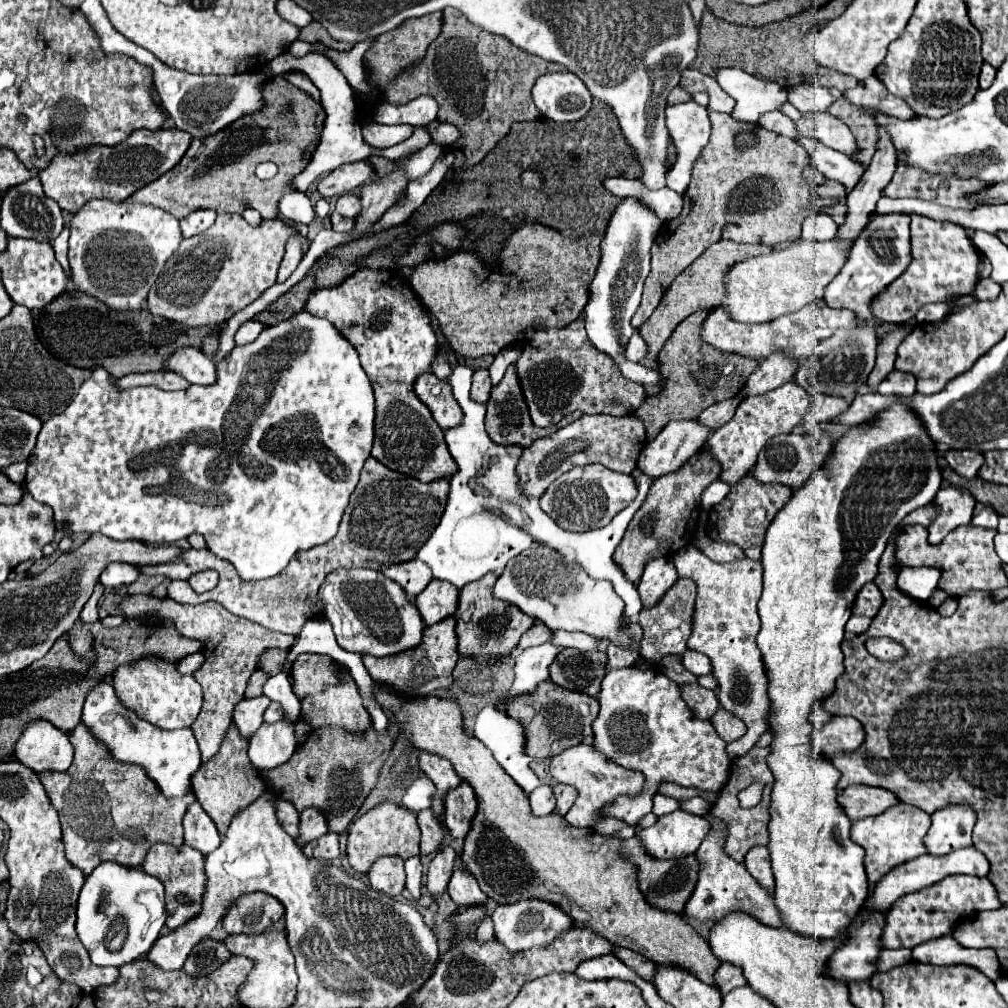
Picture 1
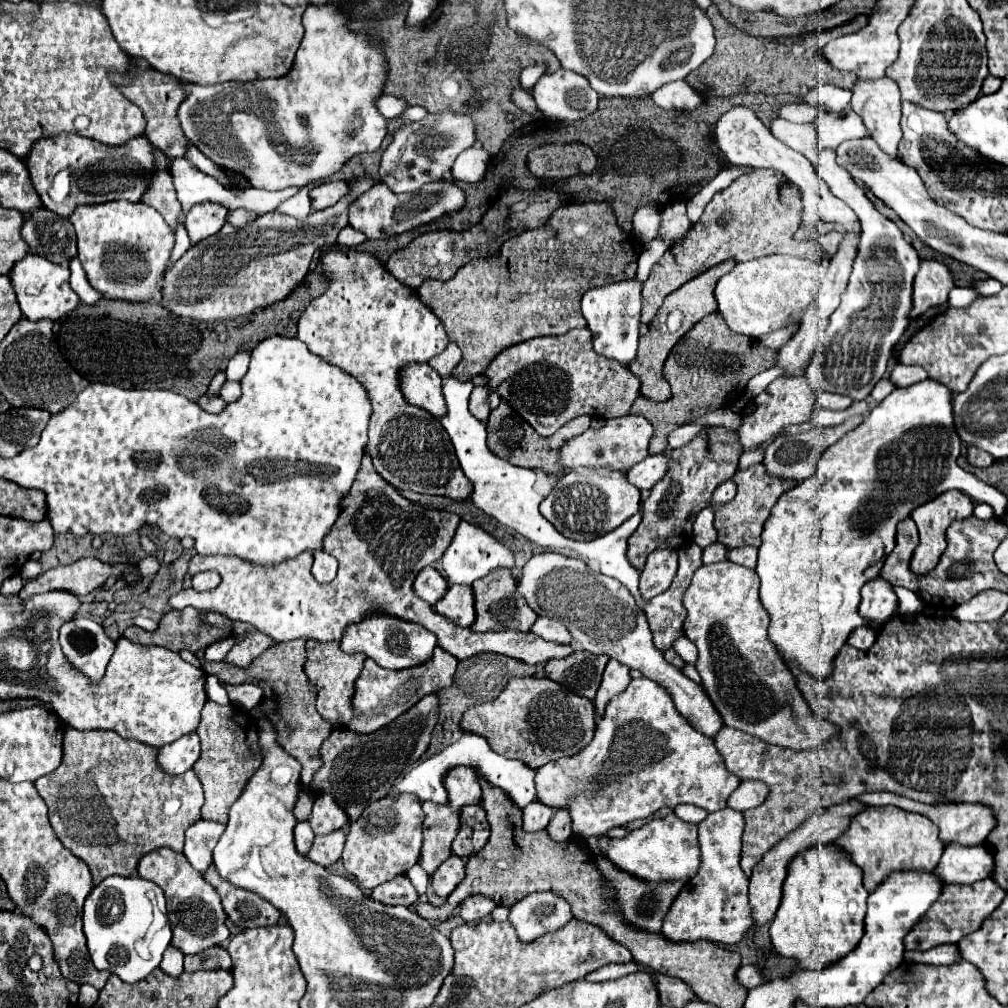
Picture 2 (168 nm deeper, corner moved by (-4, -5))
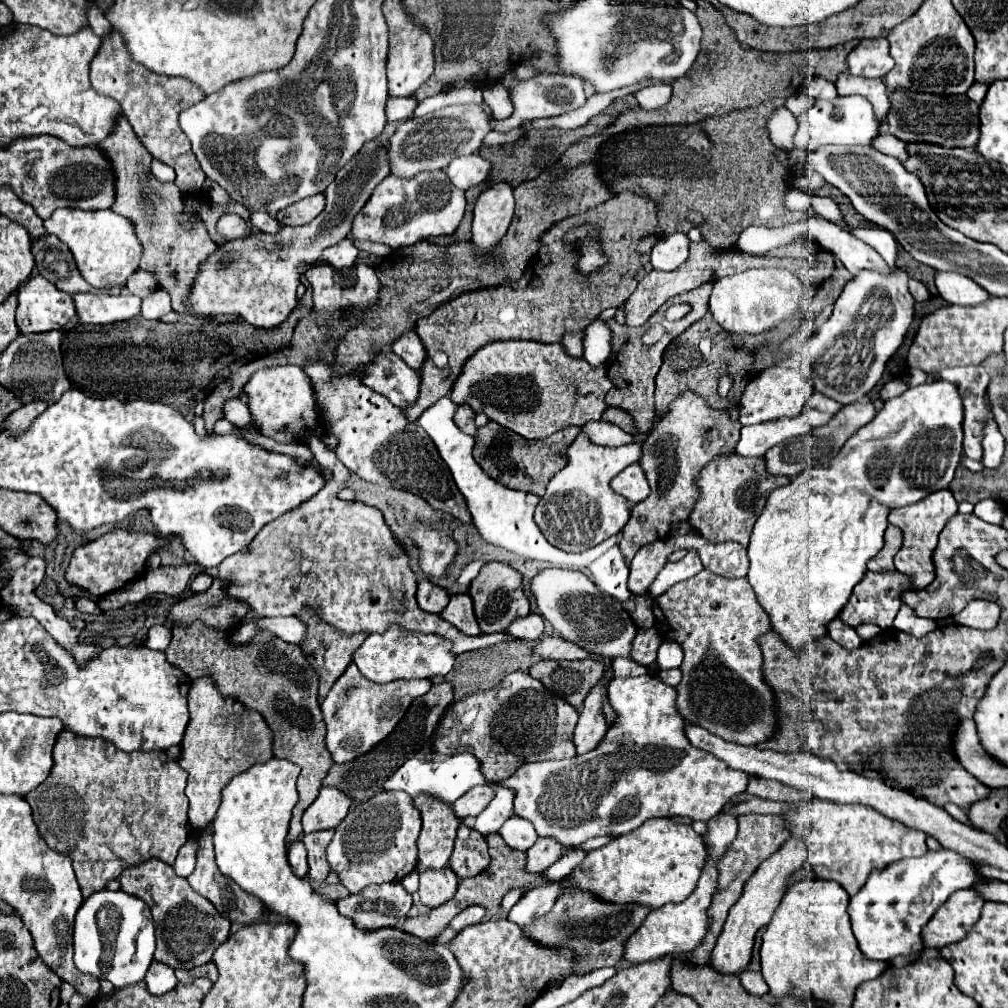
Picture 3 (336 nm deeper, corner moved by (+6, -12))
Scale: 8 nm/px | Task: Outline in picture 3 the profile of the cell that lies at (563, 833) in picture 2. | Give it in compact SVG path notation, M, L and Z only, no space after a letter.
M539 838L533 848L527 850L527 864L525 870L531 874L539 874L543 870L547 870L559 856L561 856L563 848L559 842L551 840L551 838Z

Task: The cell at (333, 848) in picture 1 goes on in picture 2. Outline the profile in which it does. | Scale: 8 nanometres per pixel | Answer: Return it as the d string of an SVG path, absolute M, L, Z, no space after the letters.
M339 829L339 831L333 831L329 835L315 837L307 857L323 867L329 867L341 857L343 845L345 845L345 833L343 833L343 829Z

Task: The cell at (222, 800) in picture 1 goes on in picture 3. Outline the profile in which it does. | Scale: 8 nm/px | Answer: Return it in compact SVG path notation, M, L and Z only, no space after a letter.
M197 678L191 682L187 708L189 724L185 738L181 740L179 766L189 772L189 782L185 788L189 798L189 824L191 828L205 828L215 818L221 804L221 790L227 786L227 782L251 764L273 758L273 734L259 712L245 708L233 698L221 696L213 678Z

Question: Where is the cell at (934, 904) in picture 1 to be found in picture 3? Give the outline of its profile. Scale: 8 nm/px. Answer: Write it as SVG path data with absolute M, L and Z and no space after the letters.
M959 890L953 896L949 896L949 900L933 914L933 920L929 920L929 924L925 924L923 928L925 948L943 948L947 944L961 940L967 934L967 930L979 920L983 904L985 904L983 896L977 894L975 890Z

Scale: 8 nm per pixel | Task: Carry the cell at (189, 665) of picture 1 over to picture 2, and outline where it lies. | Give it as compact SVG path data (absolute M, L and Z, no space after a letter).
M227 637L227 639L221 639L221 641L213 643L211 647L205 649L205 659L203 661L221 661L227 655L227 651L233 647L233 643L235 643L233 637Z

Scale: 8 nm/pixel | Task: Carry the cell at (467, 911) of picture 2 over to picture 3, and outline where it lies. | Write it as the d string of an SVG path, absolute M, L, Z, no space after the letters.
M469 906L469 908L465 908L463 912L459 912L459 914L451 920L449 926L451 926L453 930L461 932L461 930L467 928L467 926L479 924L485 916L487 916L487 910L485 910L485 908L481 908L481 906Z

